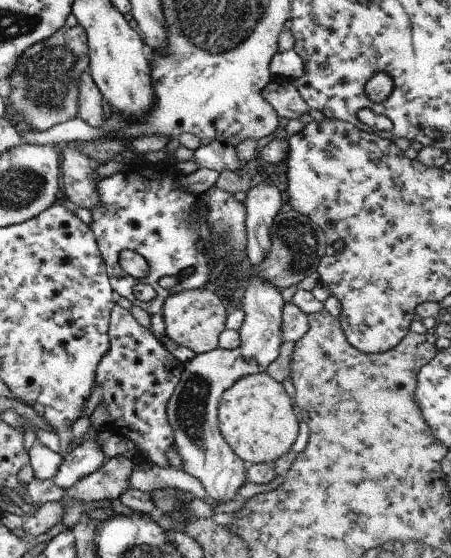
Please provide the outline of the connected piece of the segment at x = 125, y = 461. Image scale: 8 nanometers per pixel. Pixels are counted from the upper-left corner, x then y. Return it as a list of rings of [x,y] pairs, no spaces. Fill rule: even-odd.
[[[123,455],[111,457],[93,474],[78,480],[67,488],[67,496],[78,501],[116,500],[131,488],[129,476],[133,474],[134,462]]]

